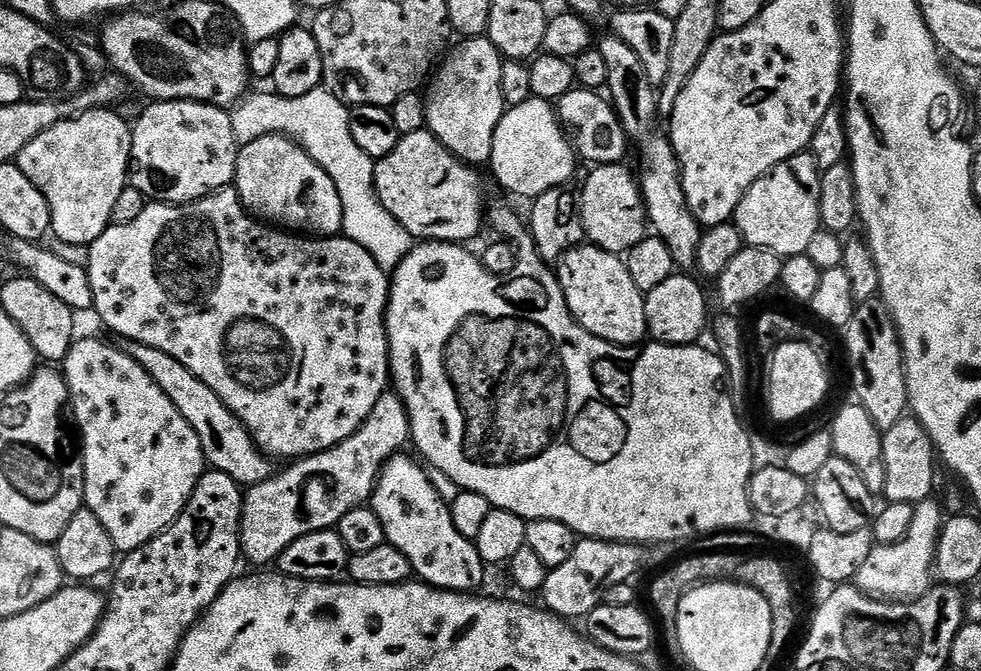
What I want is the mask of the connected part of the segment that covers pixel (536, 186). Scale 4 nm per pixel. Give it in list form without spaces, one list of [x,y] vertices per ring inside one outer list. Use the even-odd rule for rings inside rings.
[[[531,99],[508,108],[494,130],[490,169],[496,180],[516,196],[535,198],[546,190],[569,183],[576,172],[578,157],[572,143],[560,129],[556,109],[547,100]]]

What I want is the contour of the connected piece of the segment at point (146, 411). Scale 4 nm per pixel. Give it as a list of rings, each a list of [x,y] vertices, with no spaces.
[[[77,339],[62,361],[62,371],[64,380],[68,384],[70,412],[74,417],[75,427],[78,429],[79,443],[82,445],[85,505],[98,517],[98,522],[102,522],[102,527],[106,529],[106,534],[110,534],[110,542],[114,542],[117,553],[127,554],[138,550],[142,546],[146,546],[146,542],[150,542],[154,537],[162,535],[180,517],[182,510],[188,504],[188,499],[194,494],[198,482],[206,471],[202,442],[198,442],[198,434],[194,434],[190,422],[186,422],[186,418],[182,418],[182,414],[178,414],[178,406],[174,406],[174,402],[170,402],[170,398],[166,398],[166,394],[162,394],[162,386],[158,386],[158,382],[154,382],[154,378],[150,378],[150,374],[146,374],[146,370],[142,370],[142,366],[138,366],[138,362],[134,362],[134,358],[130,358],[124,352],[123,347],[116,345],[115,348],[114,345],[107,344],[104,340]]]

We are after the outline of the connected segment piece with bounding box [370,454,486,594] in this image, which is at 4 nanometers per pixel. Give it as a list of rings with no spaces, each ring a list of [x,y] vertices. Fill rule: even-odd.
[[[397,454],[384,465],[384,469],[380,471],[376,489],[372,492],[370,506],[382,522],[385,541],[398,550],[402,550],[406,558],[410,558],[413,573],[423,583],[431,584],[433,588],[440,588],[443,592],[472,594],[483,589],[480,587],[484,584],[484,571],[486,571],[484,559],[478,554],[473,541],[462,538],[462,534],[454,530],[449,501],[440,499],[440,495],[434,490],[429,473],[427,471],[424,473],[408,457],[408,454]]]

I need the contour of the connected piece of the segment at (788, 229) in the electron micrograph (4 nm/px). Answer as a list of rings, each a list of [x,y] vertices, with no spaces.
[[[811,151],[799,152],[774,166],[754,186],[746,190],[738,202],[734,223],[749,248],[765,248],[782,258],[802,256],[807,253],[810,238],[821,231],[820,177]]]

